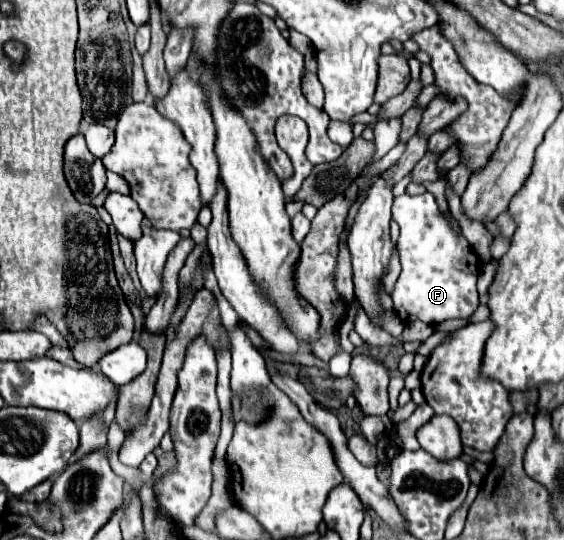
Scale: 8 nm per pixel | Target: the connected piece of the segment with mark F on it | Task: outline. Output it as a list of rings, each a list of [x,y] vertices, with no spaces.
[[[426,191],[416,197],[396,197],[392,217],[400,225],[396,247],[402,263],[402,273],[392,293],[392,301],[402,323],[406,325],[420,319],[428,325],[436,325],[446,319],[470,317],[478,307],[478,257],[470,243],[450,229],[448,219],[438,209],[434,195]]]

